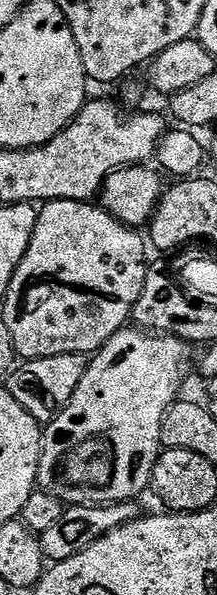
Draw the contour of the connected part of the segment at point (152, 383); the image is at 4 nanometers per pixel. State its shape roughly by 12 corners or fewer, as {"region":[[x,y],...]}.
{"region":[[124,328],[46,423],[38,489],[151,485],[192,347]]}

